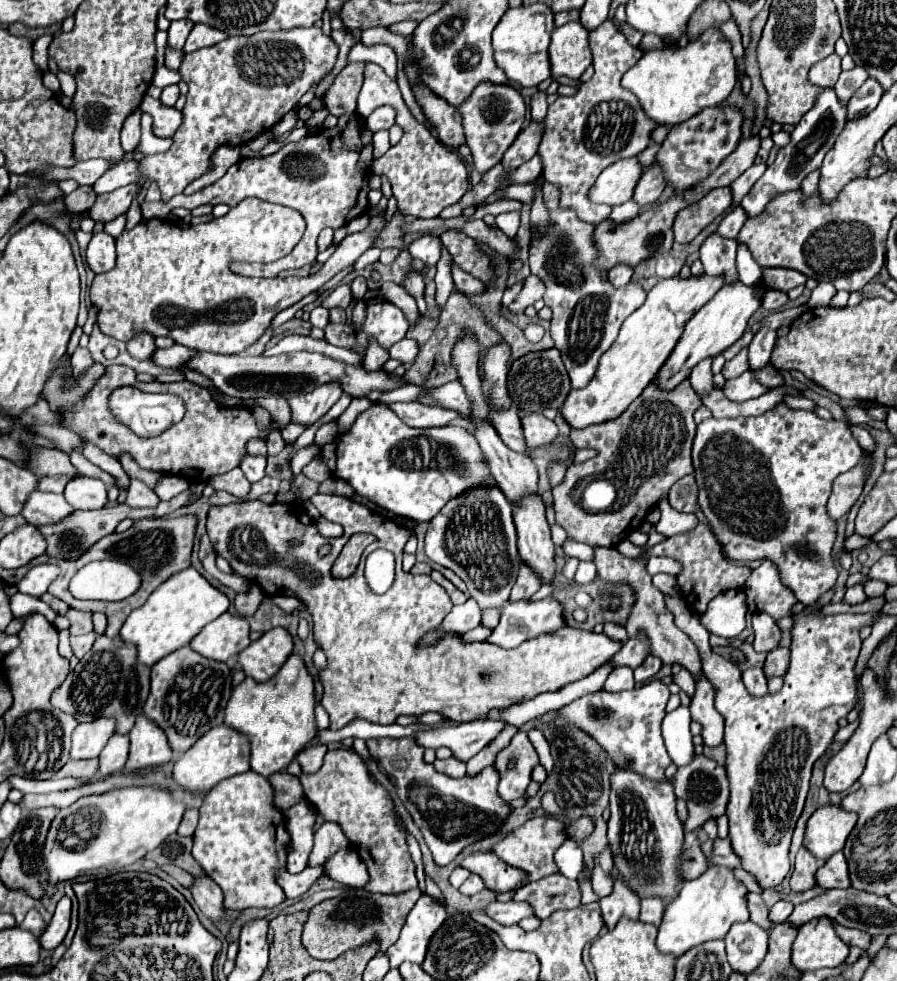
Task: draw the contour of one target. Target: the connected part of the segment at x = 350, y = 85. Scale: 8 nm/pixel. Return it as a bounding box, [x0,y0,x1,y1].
[324,63,366,117]

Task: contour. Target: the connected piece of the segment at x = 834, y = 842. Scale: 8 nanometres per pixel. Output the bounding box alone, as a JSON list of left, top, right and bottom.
[804,805,856,859]

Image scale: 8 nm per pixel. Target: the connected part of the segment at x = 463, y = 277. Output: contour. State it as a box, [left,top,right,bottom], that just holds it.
[452,263,484,295]

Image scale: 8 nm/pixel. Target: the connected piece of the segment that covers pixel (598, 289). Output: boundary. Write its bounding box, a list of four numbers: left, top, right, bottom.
[528,207,646,389]

